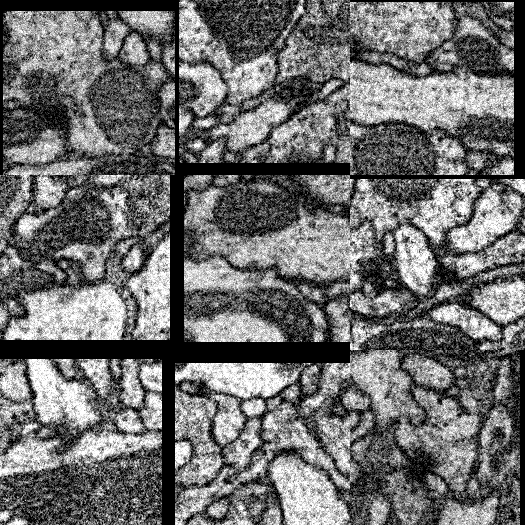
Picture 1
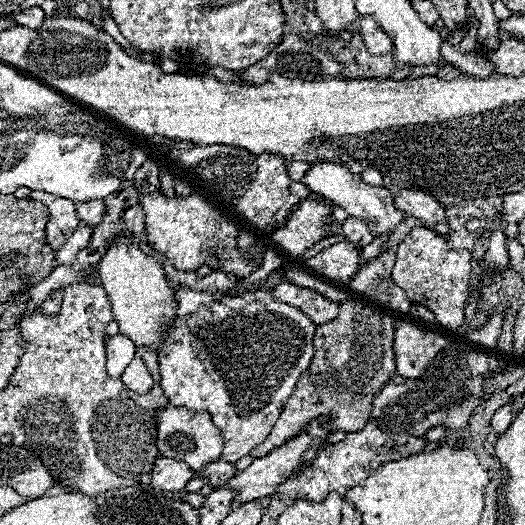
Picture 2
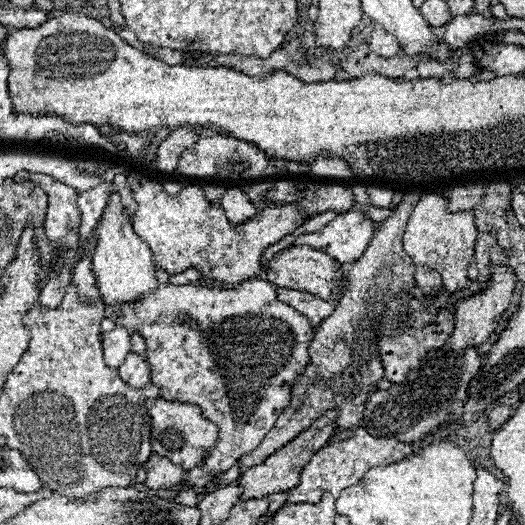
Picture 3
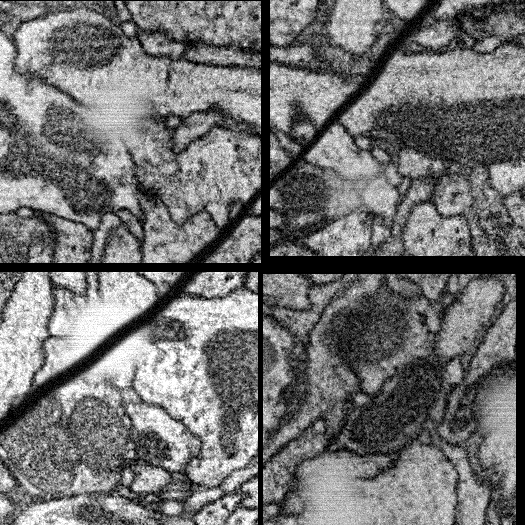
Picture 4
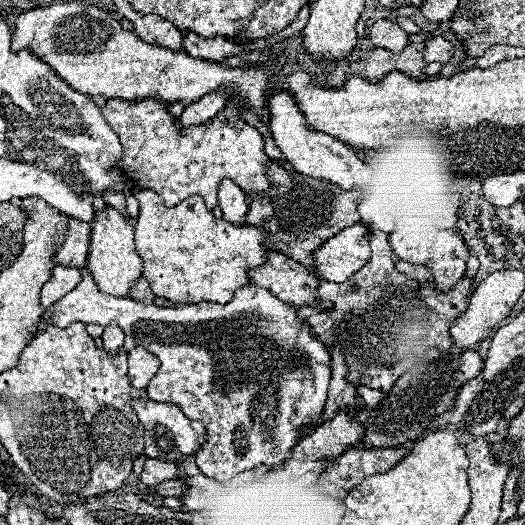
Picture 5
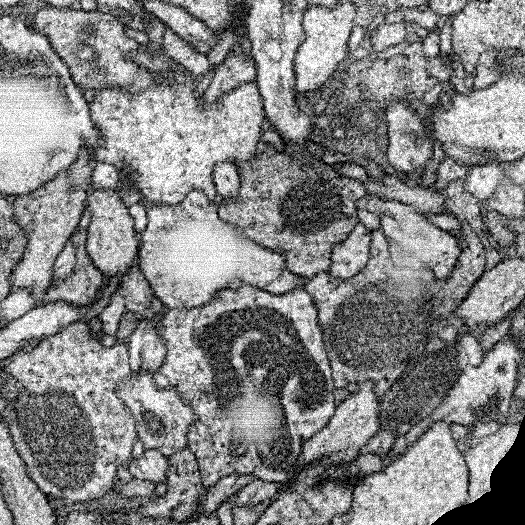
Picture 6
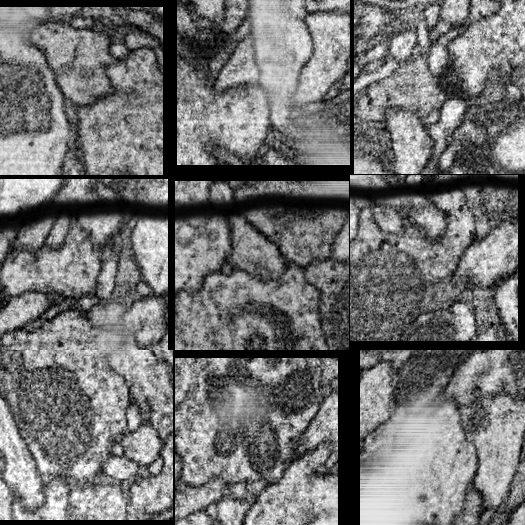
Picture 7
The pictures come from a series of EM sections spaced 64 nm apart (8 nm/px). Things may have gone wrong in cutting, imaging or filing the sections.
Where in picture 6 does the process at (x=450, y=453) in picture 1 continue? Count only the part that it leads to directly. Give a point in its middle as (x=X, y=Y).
(x=403, y=226)

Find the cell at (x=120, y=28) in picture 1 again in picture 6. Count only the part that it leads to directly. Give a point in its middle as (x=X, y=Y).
(x=111, y=317)

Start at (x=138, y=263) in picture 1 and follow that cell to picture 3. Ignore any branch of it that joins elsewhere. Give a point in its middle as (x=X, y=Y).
(x=497, y=419)

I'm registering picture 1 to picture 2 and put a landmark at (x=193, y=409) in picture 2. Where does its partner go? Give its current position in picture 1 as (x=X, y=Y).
(x=191, y=55)

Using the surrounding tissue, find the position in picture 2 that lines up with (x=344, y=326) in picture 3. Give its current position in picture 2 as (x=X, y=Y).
(x=352, y=323)

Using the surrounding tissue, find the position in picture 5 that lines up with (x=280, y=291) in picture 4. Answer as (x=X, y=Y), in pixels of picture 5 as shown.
(x=298, y=290)

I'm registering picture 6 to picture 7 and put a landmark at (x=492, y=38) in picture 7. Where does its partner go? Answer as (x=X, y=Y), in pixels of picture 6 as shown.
(x=487, y=27)

